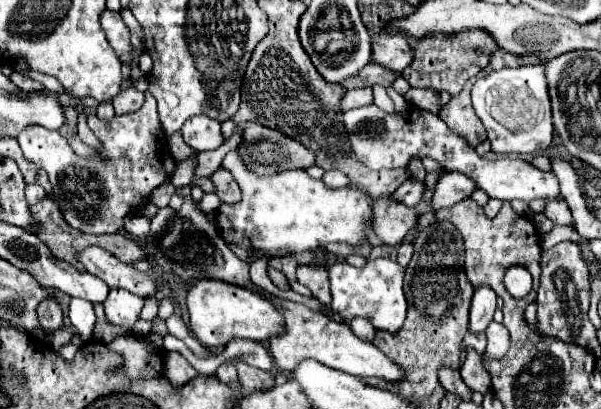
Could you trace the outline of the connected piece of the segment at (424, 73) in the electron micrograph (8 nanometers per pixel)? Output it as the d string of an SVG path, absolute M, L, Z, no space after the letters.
M471 28L471 32L457 32L451 36L443 36L443 32L435 32L435 36L423 36L423 40L415 40L405 32L399 32L411 44L413 64L403 72L405 80L413 88L433 88L437 92L449 92L451 96L459 94L465 80L479 74L491 60L491 52L499 50L495 38L489 32L479 32L479 28Z

